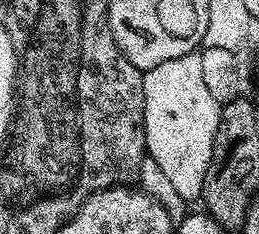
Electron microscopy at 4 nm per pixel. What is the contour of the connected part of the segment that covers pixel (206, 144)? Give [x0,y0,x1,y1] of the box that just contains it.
[144,53,222,201]

